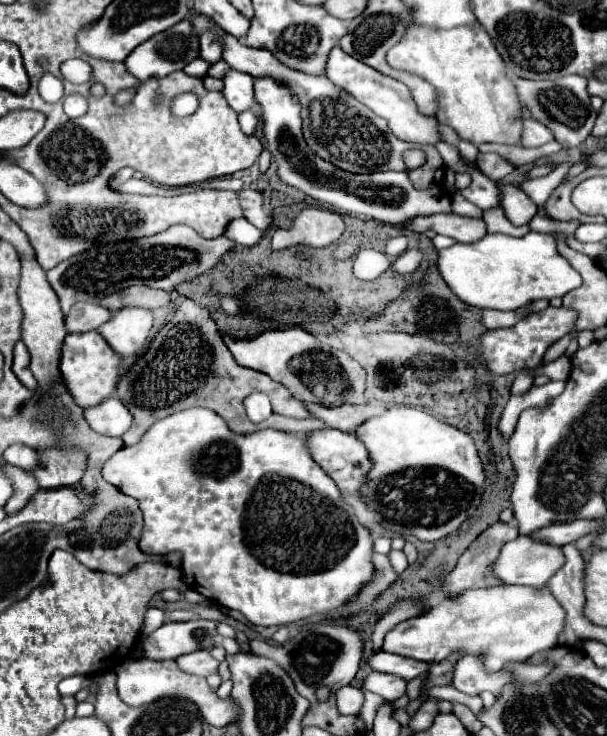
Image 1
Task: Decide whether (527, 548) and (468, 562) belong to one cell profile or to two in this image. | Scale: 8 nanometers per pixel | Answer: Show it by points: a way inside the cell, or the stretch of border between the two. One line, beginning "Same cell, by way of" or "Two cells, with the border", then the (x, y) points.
Two cells, with the border (500, 584), (498, 580), (490, 576), (490, 568), (491, 565), (495, 562), (495, 559), (499, 556), (499, 553), (501, 553), (502, 549)

